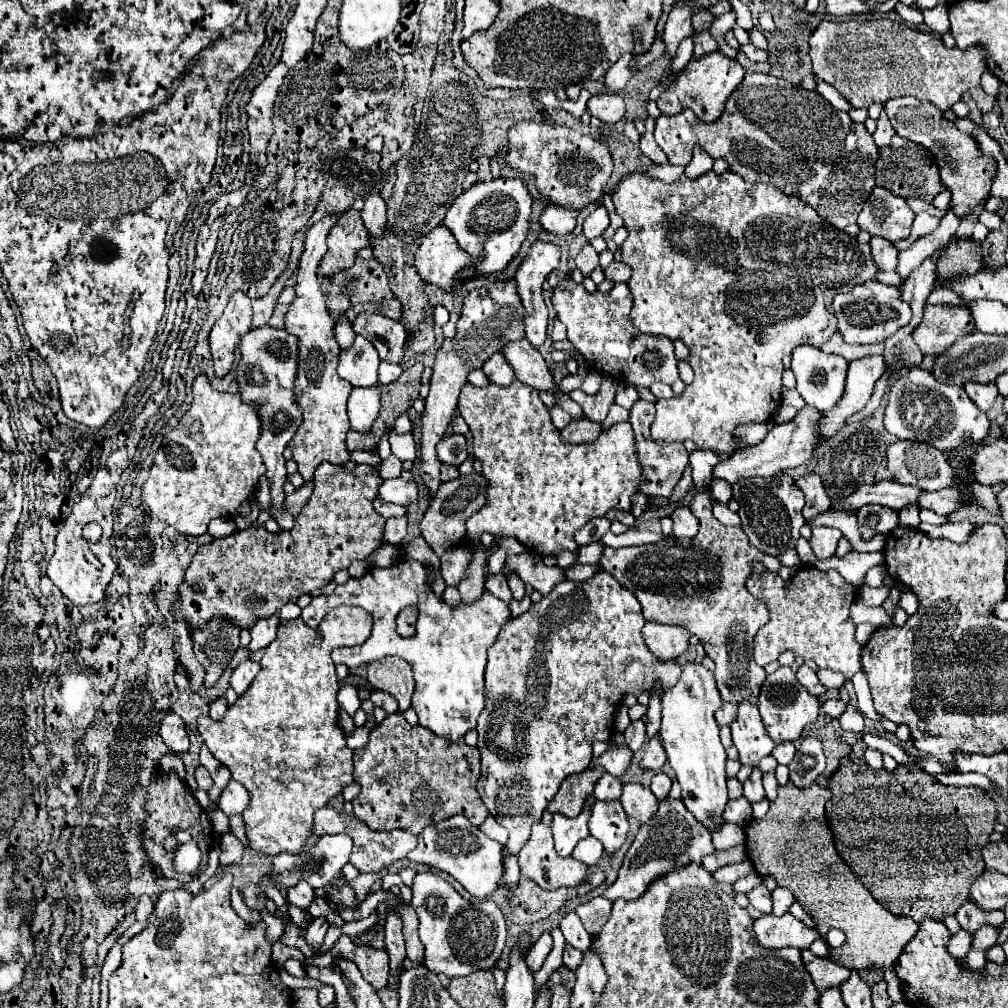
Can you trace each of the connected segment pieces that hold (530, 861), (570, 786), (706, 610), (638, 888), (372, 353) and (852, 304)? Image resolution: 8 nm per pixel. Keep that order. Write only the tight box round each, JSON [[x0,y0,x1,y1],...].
[[517,821,589,889],[549,769,605,817],[601,480,782,705],[603,799,715,901],[337,335,379,387],[833,281,911,345]]

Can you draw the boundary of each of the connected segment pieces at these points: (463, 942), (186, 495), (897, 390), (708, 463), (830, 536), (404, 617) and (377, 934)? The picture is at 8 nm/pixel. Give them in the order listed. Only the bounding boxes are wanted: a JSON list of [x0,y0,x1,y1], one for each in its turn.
[[411,873,505,977],[141,375,265,535],[885,367,989,451],[689,449,721,491],[809,527,841,559],[397,613,417,637],[351,925,385,949]]

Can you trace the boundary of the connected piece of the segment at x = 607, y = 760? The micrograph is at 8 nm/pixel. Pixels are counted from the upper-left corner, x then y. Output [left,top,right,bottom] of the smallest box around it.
[589,747,633,777]

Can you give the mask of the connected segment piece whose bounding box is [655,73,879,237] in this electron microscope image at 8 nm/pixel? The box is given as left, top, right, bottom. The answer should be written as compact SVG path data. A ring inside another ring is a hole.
M751 73L745 75L741 85L731 93L725 113L713 121L699 121L689 109L677 115L661 115L655 123L655 141L669 157L671 165L689 165L693 145L699 143L713 159L725 159L729 169L741 175L749 183L769 183L783 191L785 195L801 197L811 205L819 217L823 217L835 229L845 231L851 237L859 235L857 215L863 209L869 193L875 187L875 161L879 155L873 137L867 133L863 123L853 123L845 111L833 109L817 91L807 91L803 87L791 85L791 81L775 75Z

